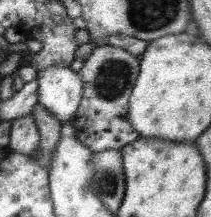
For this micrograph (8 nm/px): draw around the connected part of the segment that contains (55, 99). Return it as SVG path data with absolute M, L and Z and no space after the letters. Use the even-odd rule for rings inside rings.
M48 66L37 71L38 103L61 123L73 118L83 95L82 77L69 66Z

